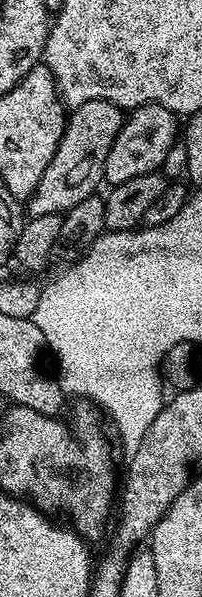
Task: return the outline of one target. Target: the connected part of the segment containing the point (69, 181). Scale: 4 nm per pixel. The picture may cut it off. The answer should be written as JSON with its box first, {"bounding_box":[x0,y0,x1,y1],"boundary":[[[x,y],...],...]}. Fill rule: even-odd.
{"bounding_box":[32,101,126,216],"boundary":[[[83,101],[83,105],[72,108],[68,112],[59,149],[55,149],[55,157],[51,157],[51,165],[43,169],[43,177],[39,177],[39,185],[33,194],[32,202],[41,203],[40,214],[64,216],[66,211],[79,205],[79,201],[94,194],[98,190],[97,186],[102,186],[107,153],[111,153],[111,145],[115,145],[115,137],[119,137],[119,129],[125,124],[126,118],[126,112],[111,101]]]}

